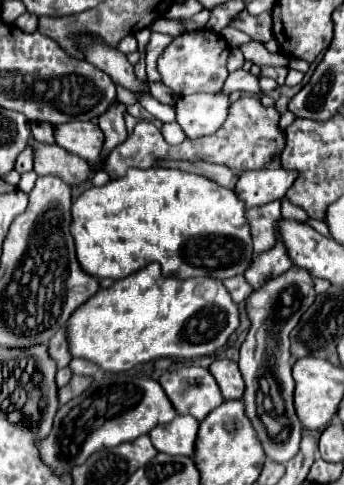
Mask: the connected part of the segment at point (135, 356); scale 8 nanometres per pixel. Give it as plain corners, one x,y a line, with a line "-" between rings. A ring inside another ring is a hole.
157,262
117,280
111,288
99,290
67,320
67,342
73,358
95,362
105,372
125,372
137,364
157,358
197,358
219,350
239,326
237,304
227,294
221,280
213,278
165,278

